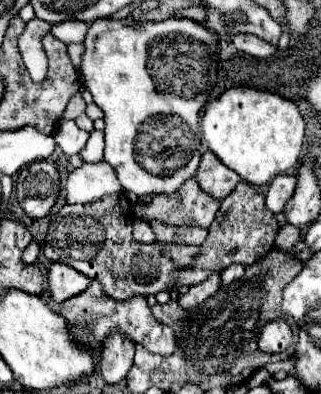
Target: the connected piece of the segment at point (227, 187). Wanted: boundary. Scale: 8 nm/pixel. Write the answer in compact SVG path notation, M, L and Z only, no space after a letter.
M207 150L201 156L197 182L203 188L203 192L207 192L209 196L213 196L217 200L223 200L237 186L239 176L233 170L229 170L213 152Z

